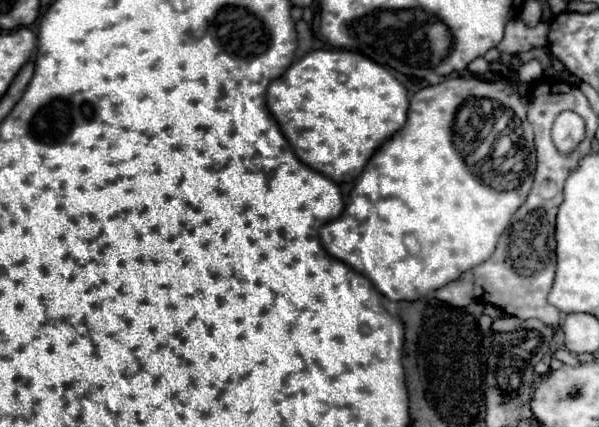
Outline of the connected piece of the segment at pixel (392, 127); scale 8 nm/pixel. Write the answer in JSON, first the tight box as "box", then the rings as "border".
{"box":[267,49,409,184],"border":[[[335,49],[335,50],[313,50],[309,52],[305,58],[297,60],[291,64],[291,68],[279,78],[279,80],[273,80],[267,88],[267,106],[269,110],[273,112],[281,132],[285,134],[285,138],[289,140],[293,152],[297,154],[297,158],[301,162],[305,162],[307,166],[311,166],[313,170],[319,170],[321,174],[325,174],[327,178],[331,178],[333,182],[341,184],[341,182],[351,182],[367,164],[367,160],[373,156],[373,152],[383,144],[387,142],[391,136],[395,136],[403,126],[405,126],[405,120],[407,120],[407,110],[409,108],[409,98],[407,89],[405,86],[392,74],[390,69],[385,66],[379,66],[377,62],[373,62],[370,58],[365,58],[363,54],[359,52],[347,50],[347,49]]]}

